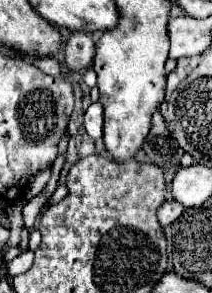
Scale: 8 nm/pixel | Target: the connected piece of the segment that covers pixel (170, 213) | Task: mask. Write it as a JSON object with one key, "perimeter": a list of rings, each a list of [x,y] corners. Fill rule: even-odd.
{"perimeter":[[[168,199],[168,201],[164,201],[164,203],[160,205],[160,209],[158,209],[158,221],[160,221],[160,225],[166,227],[166,225],[174,223],[176,217],[180,217],[182,211],[184,211],[184,207],[182,207],[176,199]]]}

